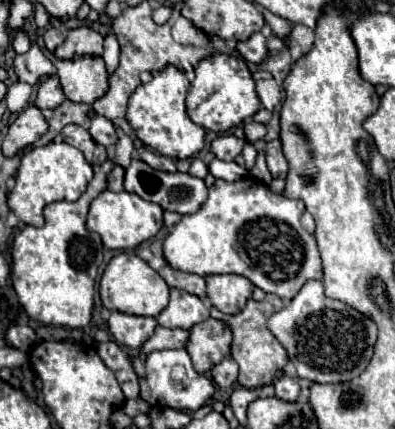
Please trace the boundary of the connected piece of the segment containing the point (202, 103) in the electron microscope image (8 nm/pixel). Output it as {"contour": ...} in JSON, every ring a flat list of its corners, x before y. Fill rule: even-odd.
{"contour":[[211,54,203,58,195,68,195,80,187,94,187,114,189,118,213,132,223,132,233,126,243,124,261,108,255,94,255,82,247,68,247,62,235,54]]}

